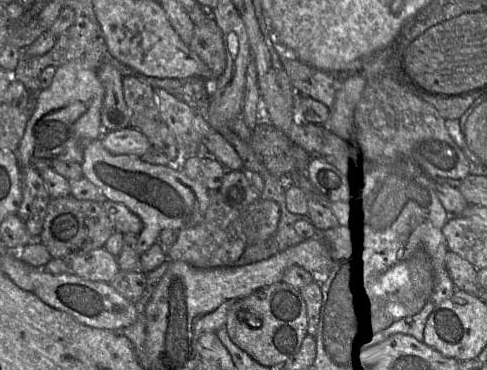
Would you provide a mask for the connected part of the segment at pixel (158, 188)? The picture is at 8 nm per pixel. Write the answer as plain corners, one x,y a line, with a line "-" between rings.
101,138
89,141
84,145
81,168
83,177
101,191
105,200
122,203
141,219
143,228
138,234
137,240
137,253
139,255
157,243
162,230
186,229
199,224
209,206
209,190
199,181
186,176
178,166
150,164
136,155
113,155
104,148

